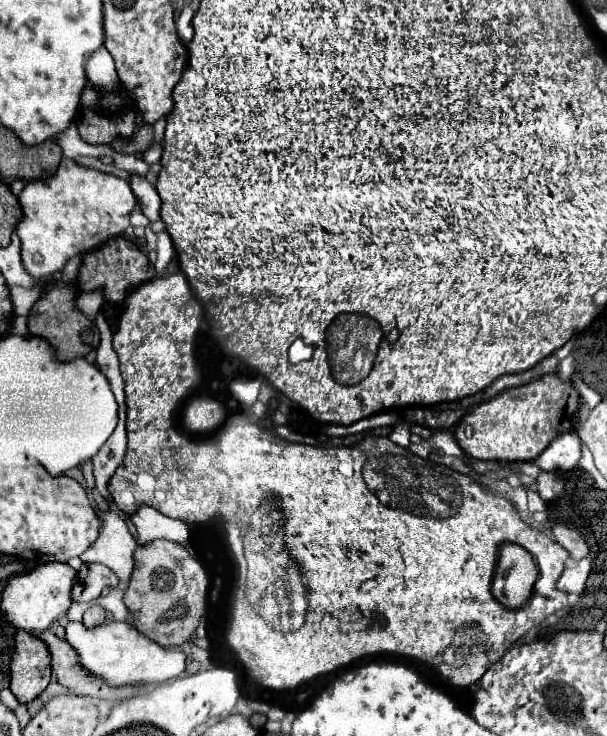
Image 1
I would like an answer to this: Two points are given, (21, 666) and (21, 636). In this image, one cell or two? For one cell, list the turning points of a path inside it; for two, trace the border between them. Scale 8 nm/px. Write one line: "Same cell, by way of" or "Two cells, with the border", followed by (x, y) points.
Same cell, by way of (21, 651)

